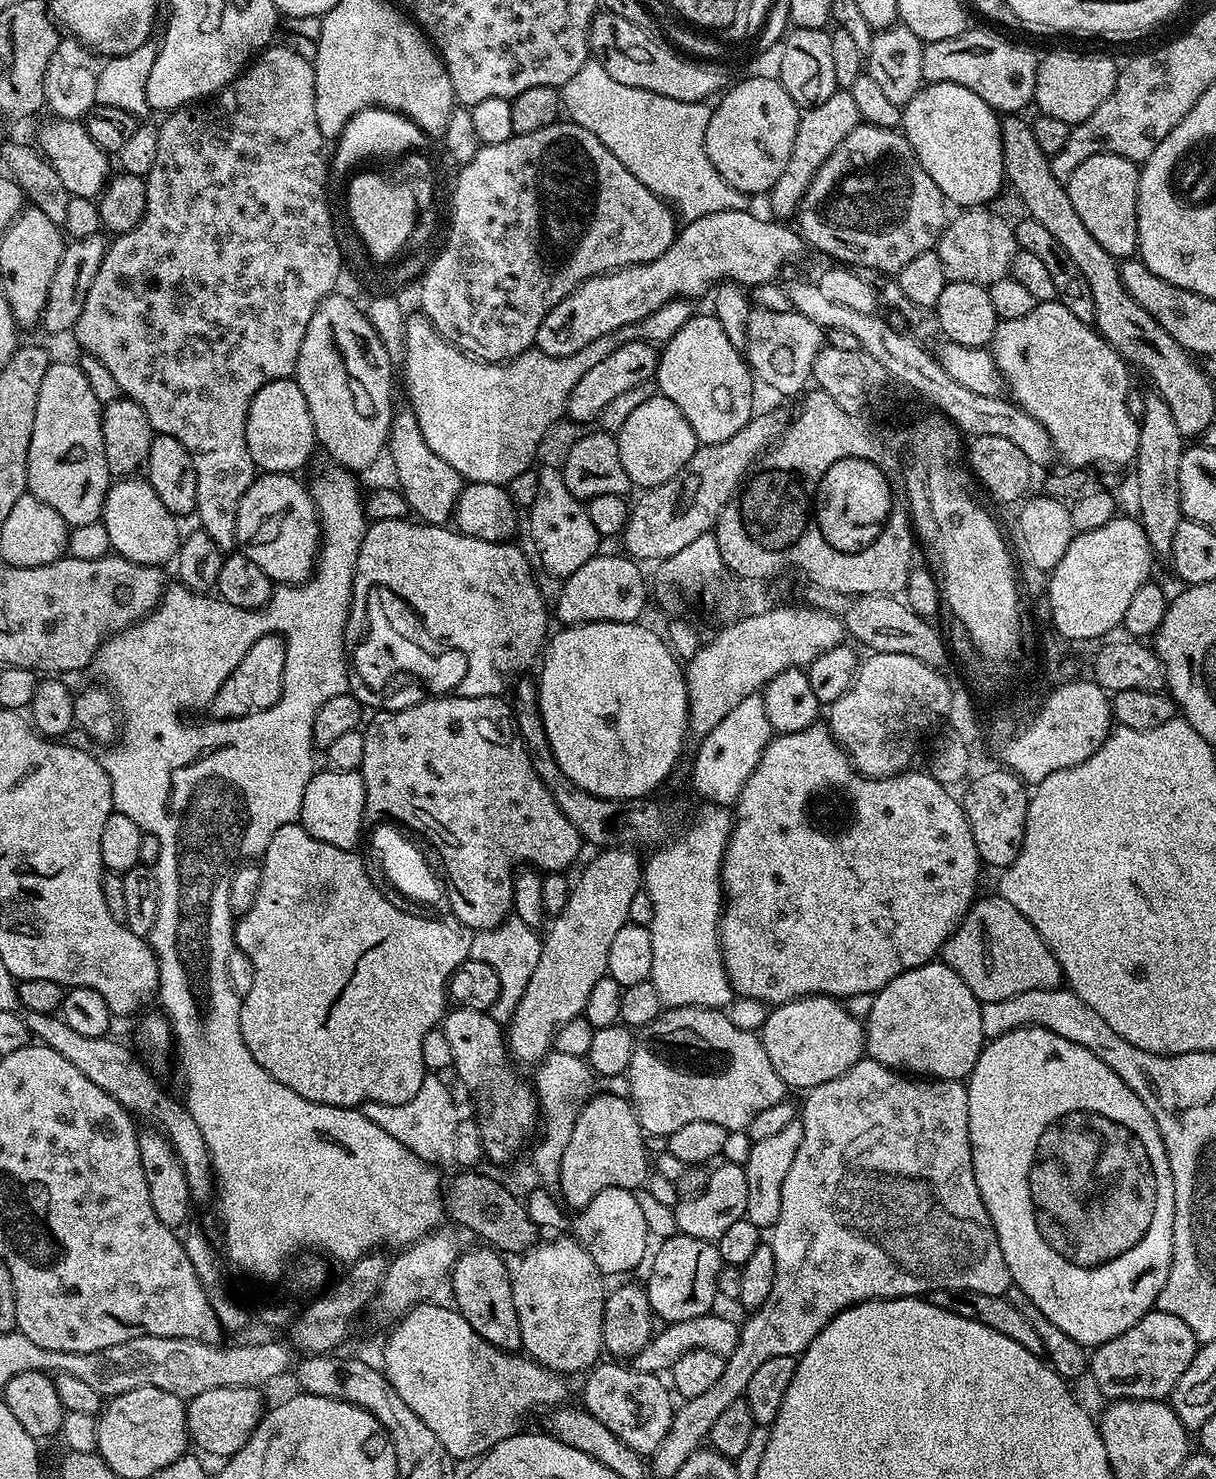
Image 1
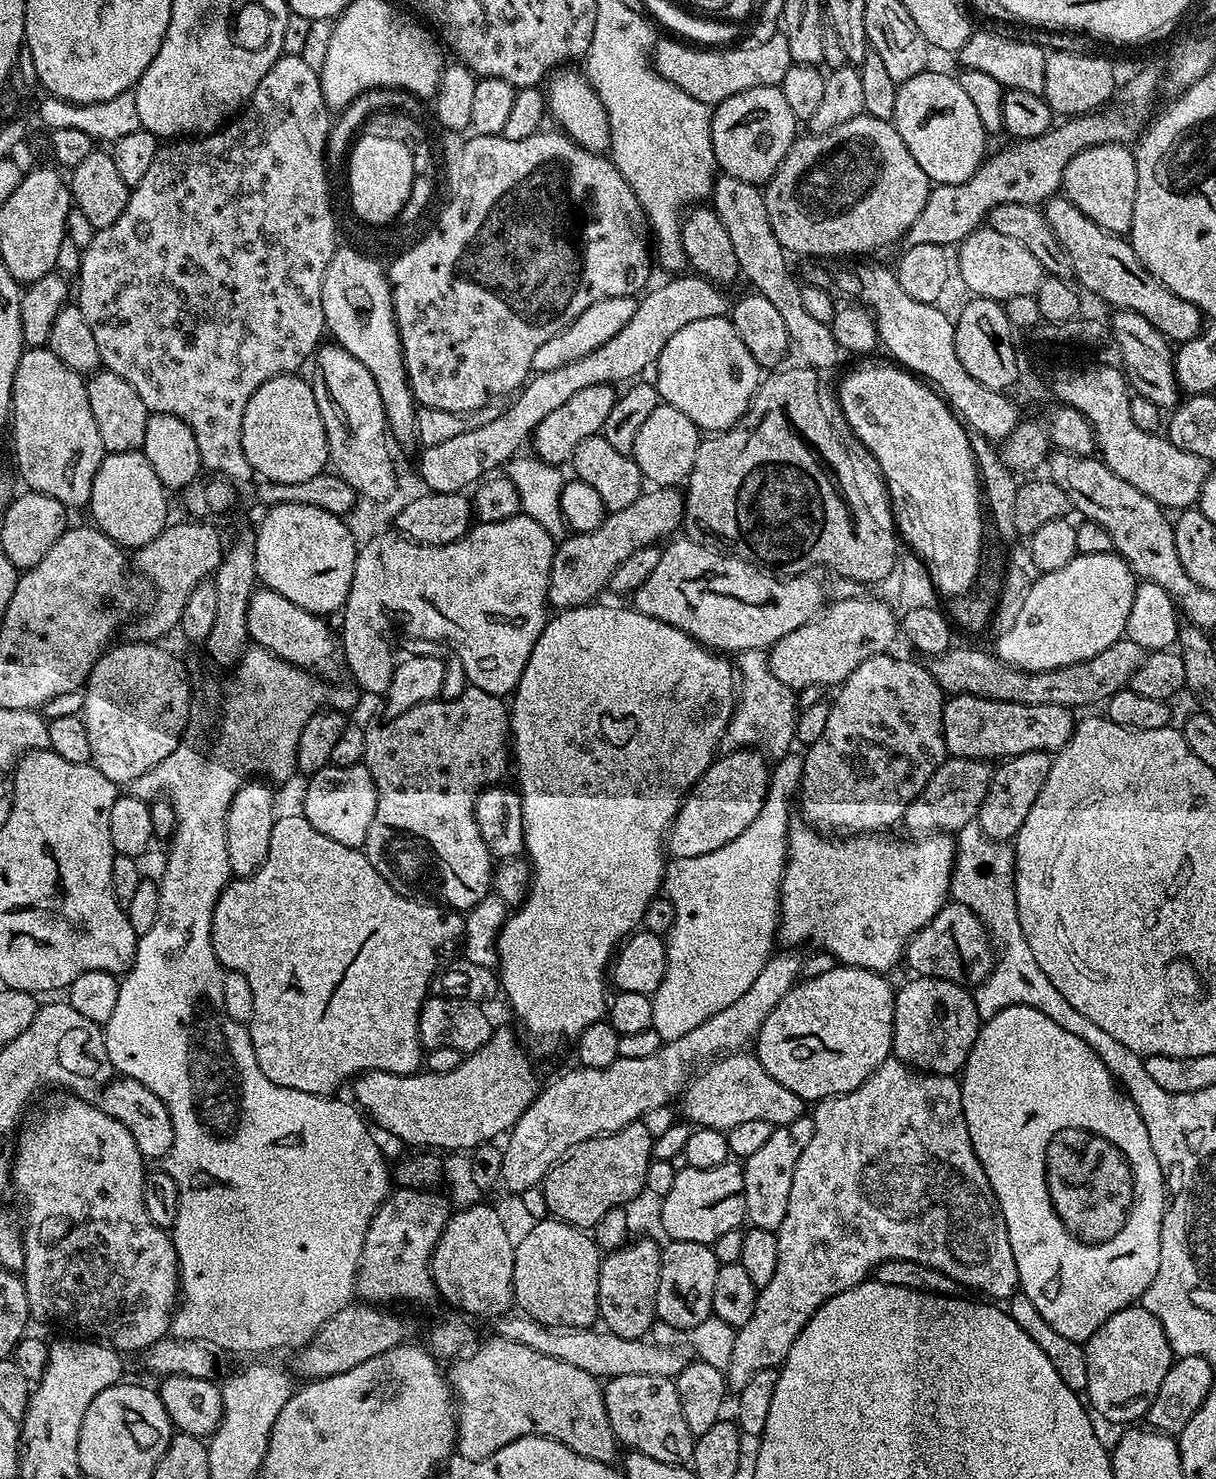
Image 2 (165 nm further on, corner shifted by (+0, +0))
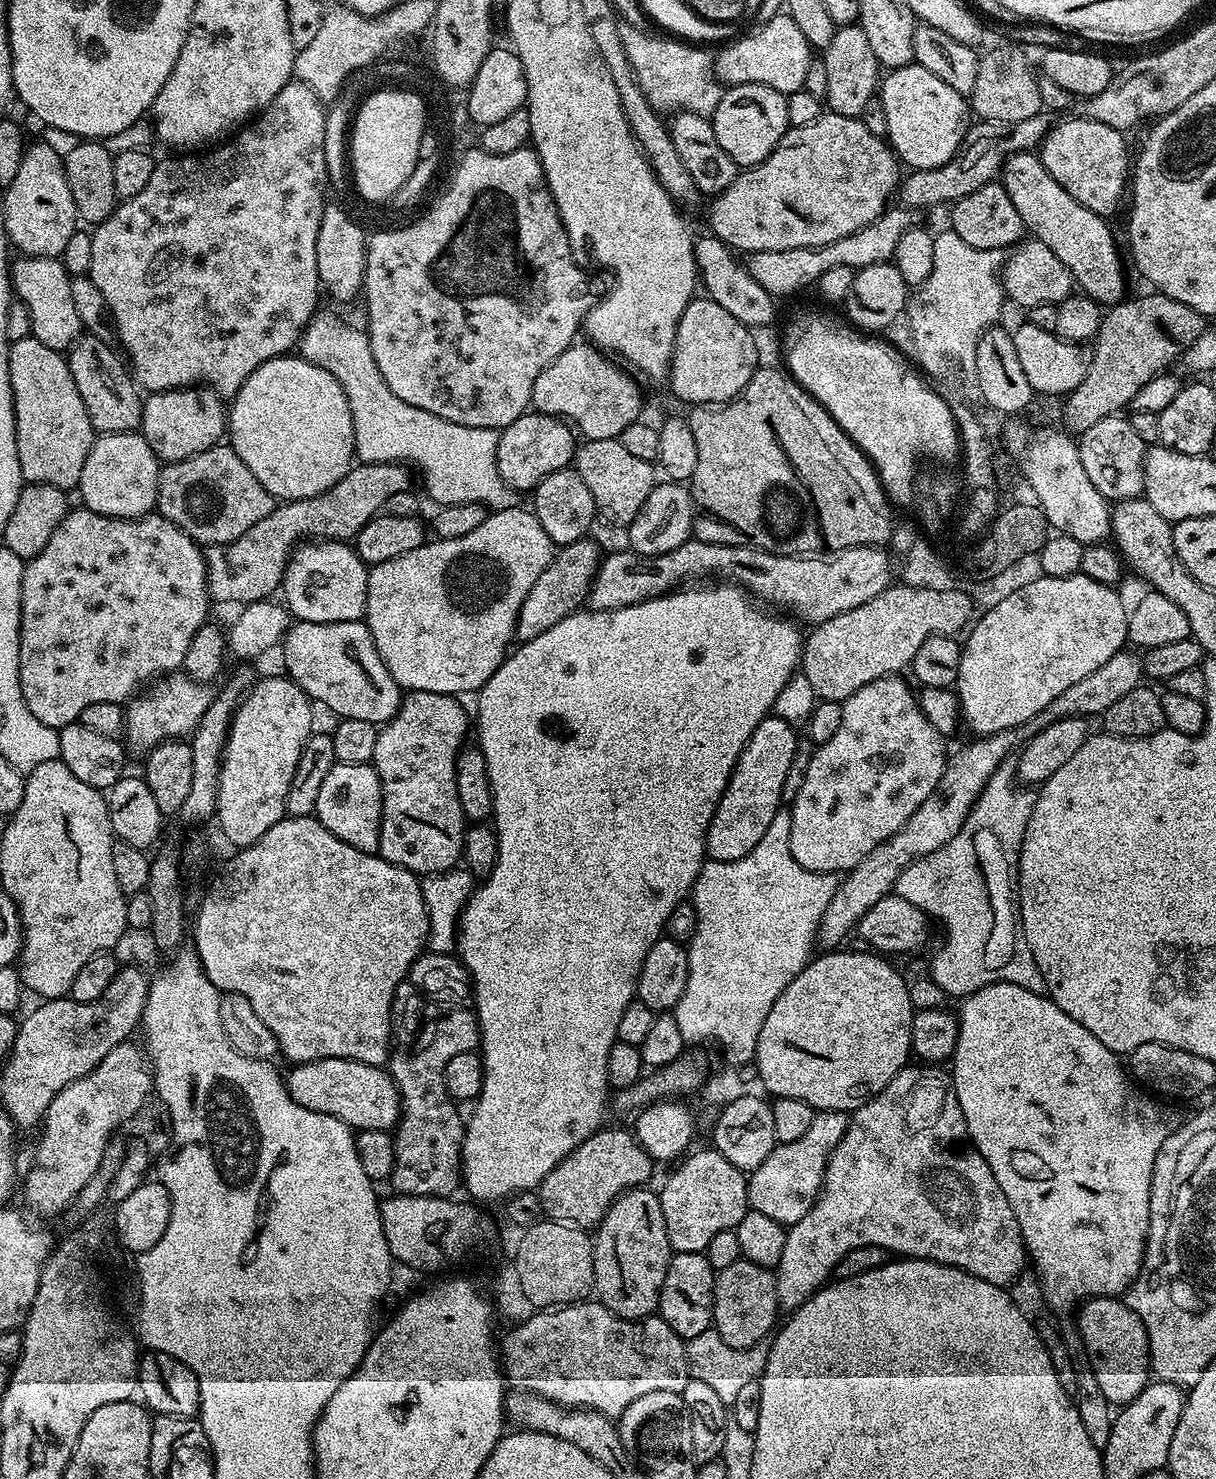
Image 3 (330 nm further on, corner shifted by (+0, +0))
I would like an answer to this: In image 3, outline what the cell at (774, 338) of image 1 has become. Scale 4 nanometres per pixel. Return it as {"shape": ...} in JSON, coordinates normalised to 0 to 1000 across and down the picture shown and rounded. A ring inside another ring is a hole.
{"shape":[[[579,158],[579,160],[572,163],[572,166],[572,181],[575,189],[577,190],[577,195],[581,197],[581,202],[590,204],[594,210],[604,212],[607,218],[610,218],[614,222],[624,223],[627,219],[632,219],[638,214],[639,204],[620,188],[615,185],[614,181],[609,178],[606,171],[599,166],[595,165],[590,160]]]}

